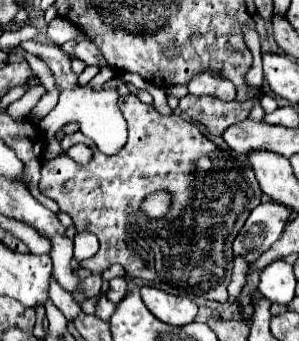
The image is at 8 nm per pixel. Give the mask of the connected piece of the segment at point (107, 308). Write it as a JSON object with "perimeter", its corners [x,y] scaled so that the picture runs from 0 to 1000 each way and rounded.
{"perimeter":[[[344,865],[338,883],[324,889],[324,930],[338,930],[338,935],[365,935],[365,930],[385,918],[385,906],[391,906],[391,894],[371,889],[371,883]]]}

